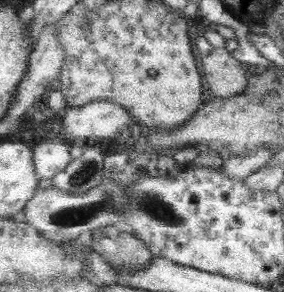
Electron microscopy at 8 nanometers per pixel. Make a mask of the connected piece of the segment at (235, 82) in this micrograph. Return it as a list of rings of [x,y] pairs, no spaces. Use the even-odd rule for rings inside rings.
[[[225,47],[214,48],[202,57],[204,76],[213,96],[239,96],[248,87],[250,68],[239,62]]]

